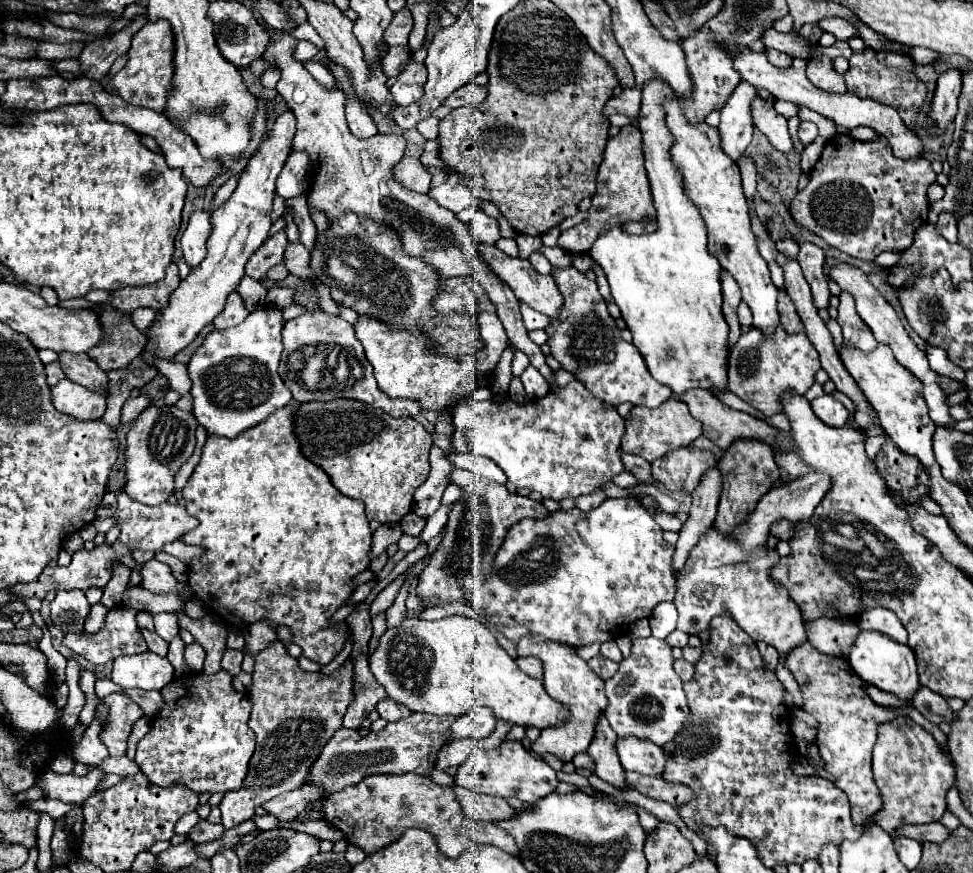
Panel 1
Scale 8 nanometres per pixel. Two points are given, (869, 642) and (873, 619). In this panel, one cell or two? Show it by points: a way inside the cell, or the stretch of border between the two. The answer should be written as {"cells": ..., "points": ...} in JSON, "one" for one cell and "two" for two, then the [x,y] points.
{"cells":"two","points":[[861,631],[872,631],[875,633],[880,633],[881,635],[887,636],[889,639],[896,641],[898,644],[907,645]]}

